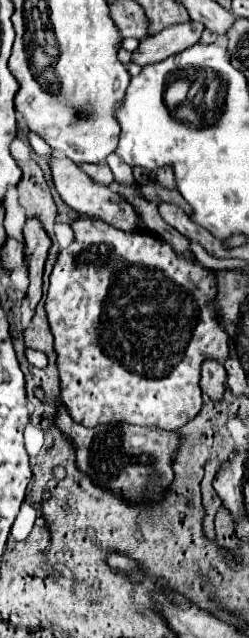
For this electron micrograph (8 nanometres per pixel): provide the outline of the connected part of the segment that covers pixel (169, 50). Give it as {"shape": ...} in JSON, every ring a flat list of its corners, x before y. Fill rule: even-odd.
{"shape":[[194,21,166,27,164,31,140,41,138,49,132,51,132,63,144,67,158,63,170,55,176,55,186,47,194,45,200,39,202,31,204,31,202,23,194,23]]}

